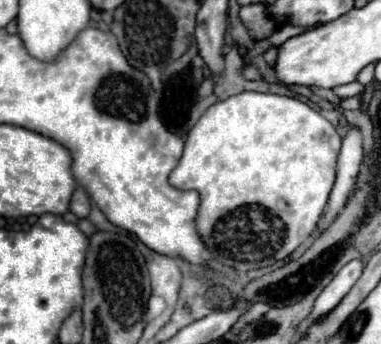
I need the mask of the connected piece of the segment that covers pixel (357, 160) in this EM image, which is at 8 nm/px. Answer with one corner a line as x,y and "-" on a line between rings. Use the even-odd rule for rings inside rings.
349,128
341,152
339,152
339,164
337,164
337,180
329,196
329,206
327,212
323,214
323,222
333,222
337,214
343,210
347,204
347,198
355,186
357,172
361,166
363,158
363,142
361,142
361,132
357,128

